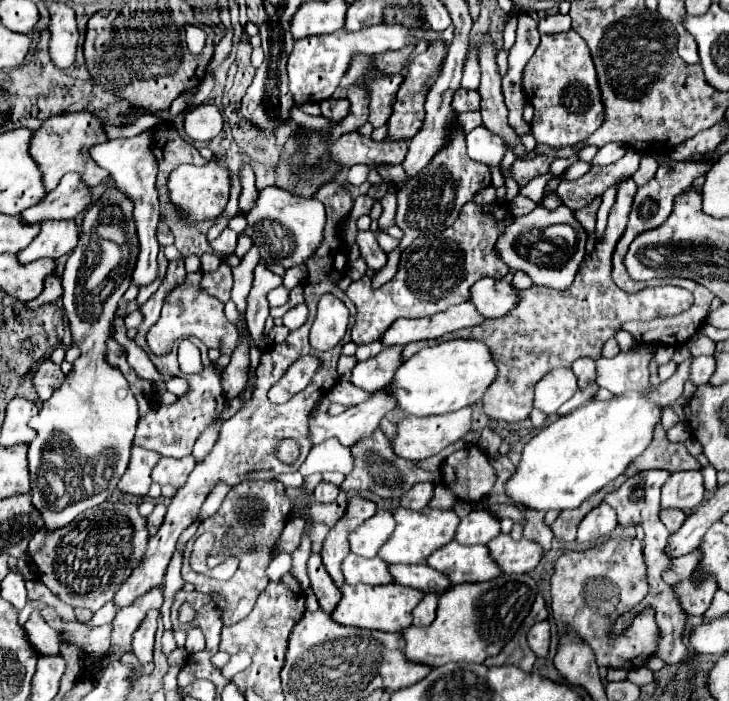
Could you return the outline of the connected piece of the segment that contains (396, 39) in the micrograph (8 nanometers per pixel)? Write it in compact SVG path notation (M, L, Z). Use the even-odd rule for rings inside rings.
M381 24L371 26L359 32L345 32L337 30L325 36L309 36L295 42L289 60L287 60L287 74L289 74L289 88L293 92L293 100L297 104L305 102L323 102L331 98L335 88L339 86L345 70L349 68L349 62L355 54L379 54L387 50L397 50L407 44L415 44L419 40L436 41L441 40L450 45L453 40L453 25L444 31L436 32L432 29L426 31L417 26L403 26L399 24Z

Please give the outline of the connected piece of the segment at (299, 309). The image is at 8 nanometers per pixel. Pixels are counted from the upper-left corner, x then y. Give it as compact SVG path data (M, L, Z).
M297 304L295 308L291 308L285 316L283 316L283 324L289 328L289 330L297 330L305 318L309 316L309 310L303 306L303 304Z

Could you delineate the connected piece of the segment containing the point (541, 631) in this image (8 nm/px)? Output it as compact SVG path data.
M537 622L535 626L531 626L529 630L529 646L531 650L537 654L537 658L545 658L549 652L549 642L551 642L551 634L549 634L549 622Z

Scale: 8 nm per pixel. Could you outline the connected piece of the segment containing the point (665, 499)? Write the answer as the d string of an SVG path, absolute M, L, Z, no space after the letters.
M699 470L675 472L663 484L661 506L691 510L697 504L701 504L703 498L705 498L705 486L703 486L703 476Z

